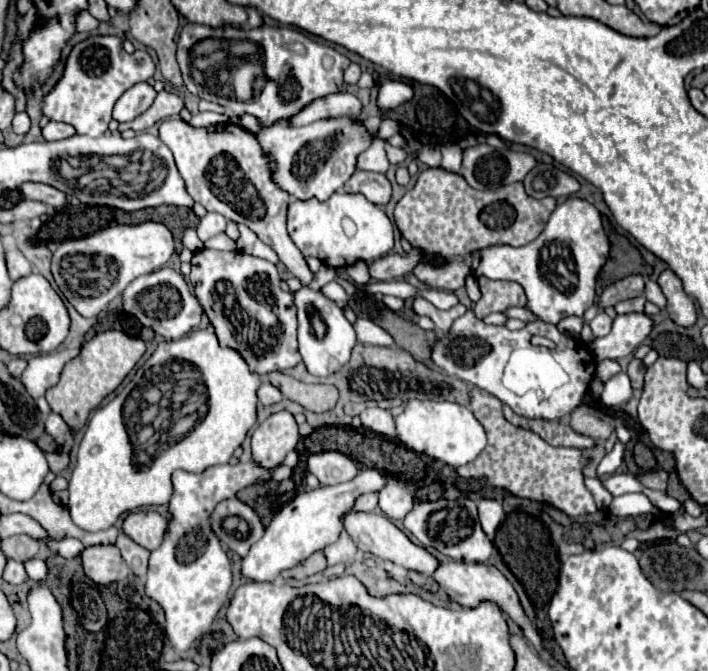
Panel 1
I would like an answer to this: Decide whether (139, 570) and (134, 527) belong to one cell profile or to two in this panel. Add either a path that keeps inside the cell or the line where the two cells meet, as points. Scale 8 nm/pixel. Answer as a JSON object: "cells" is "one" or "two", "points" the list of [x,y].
{"cells":"two","points":[[121,532],[125,533],[139,546],[150,551]]}

